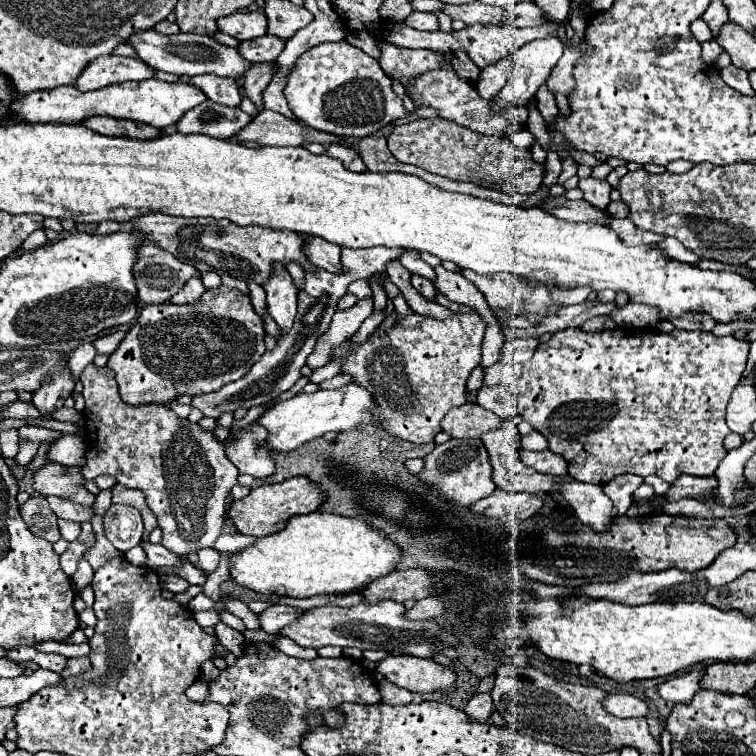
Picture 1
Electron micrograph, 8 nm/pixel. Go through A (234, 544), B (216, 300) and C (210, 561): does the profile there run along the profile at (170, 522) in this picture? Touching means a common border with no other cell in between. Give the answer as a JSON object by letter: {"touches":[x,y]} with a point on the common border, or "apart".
{"A":{"touches":[217,538]},"B":{"touches":[123,400]},"C":{"touches":[205,547]}}

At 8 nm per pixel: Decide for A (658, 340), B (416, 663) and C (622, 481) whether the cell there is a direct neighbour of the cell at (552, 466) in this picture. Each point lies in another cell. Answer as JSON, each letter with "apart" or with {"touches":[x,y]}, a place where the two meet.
{"A":{"touches":[562,456]},"B":"apart","C":"apart"}

